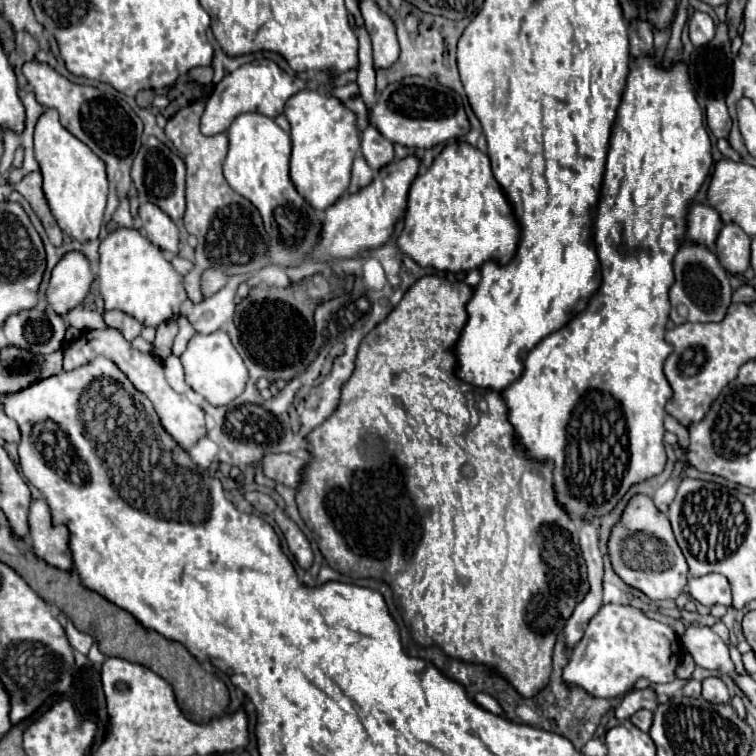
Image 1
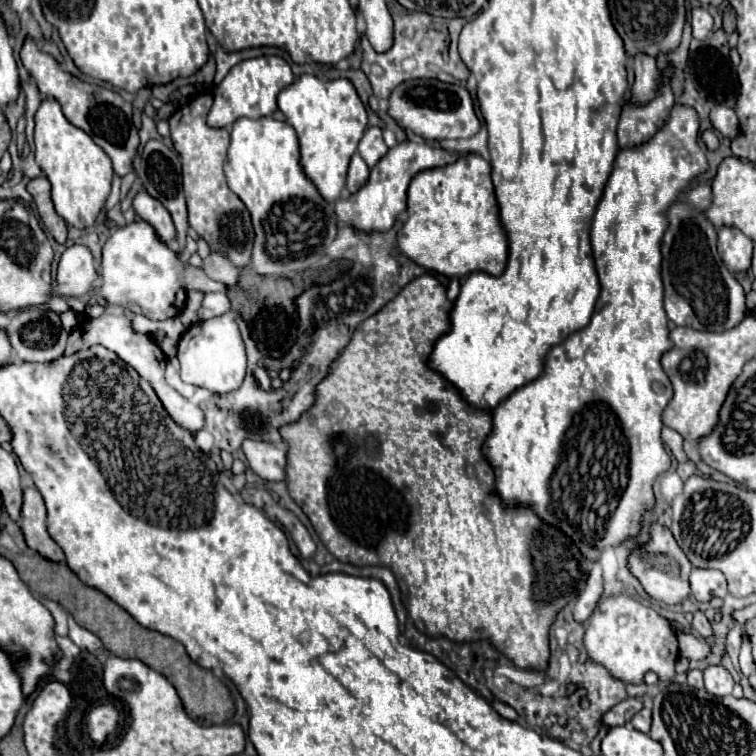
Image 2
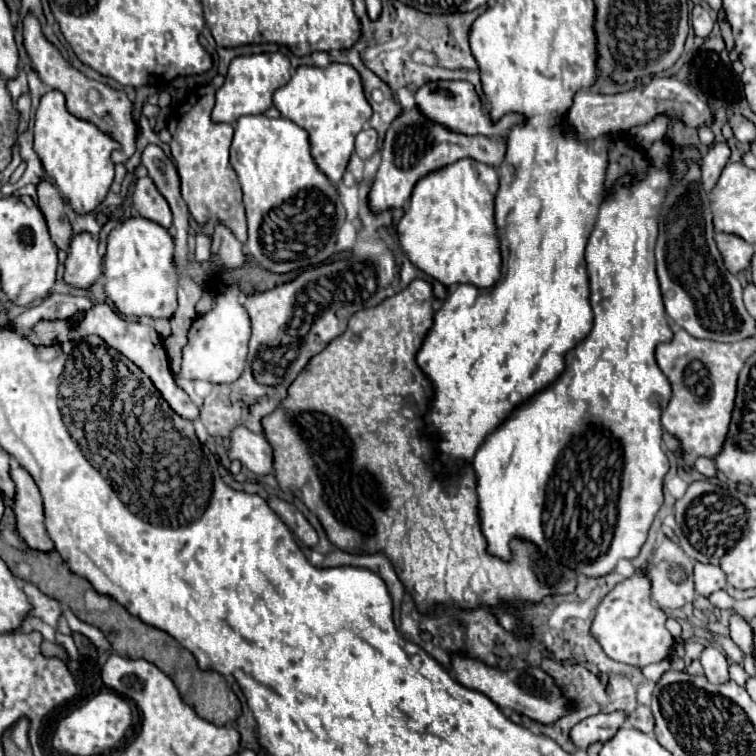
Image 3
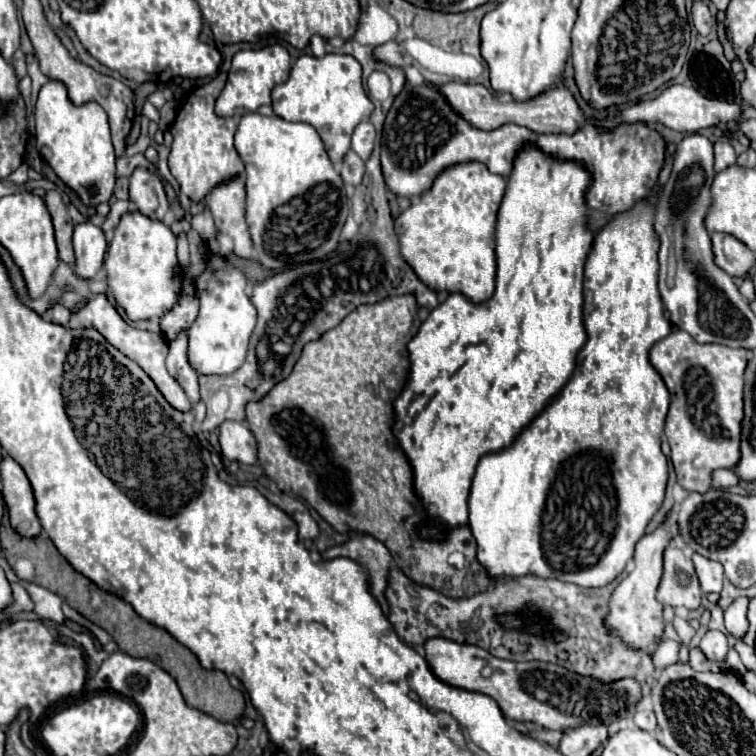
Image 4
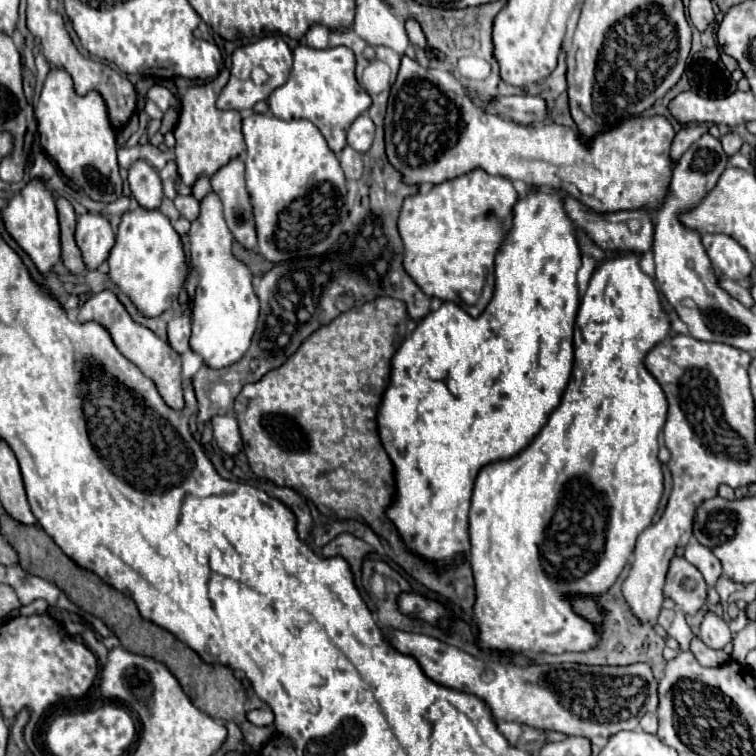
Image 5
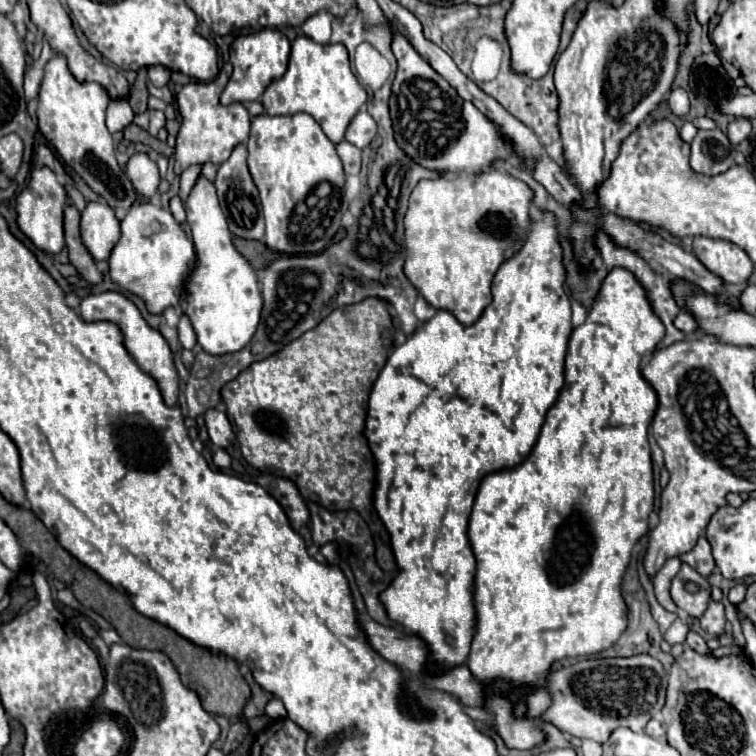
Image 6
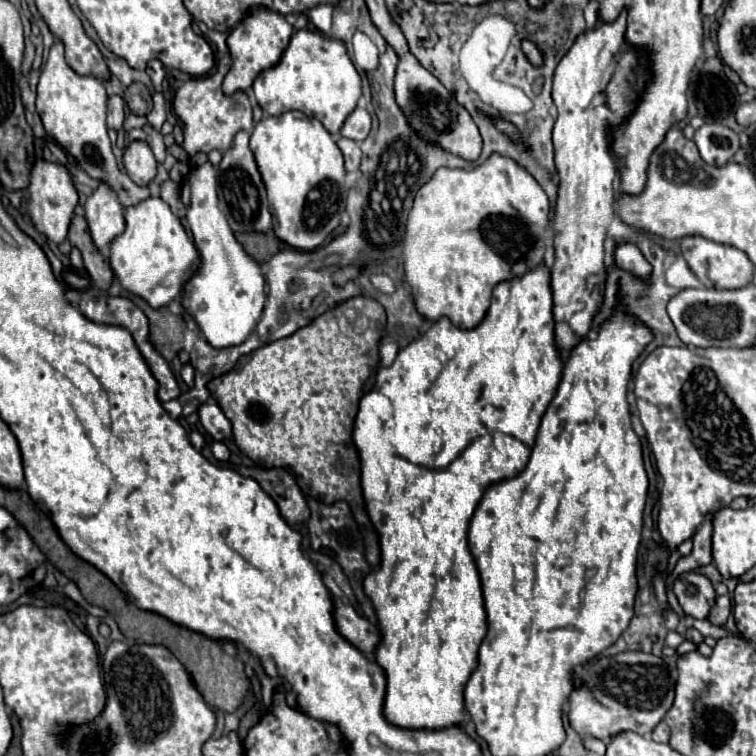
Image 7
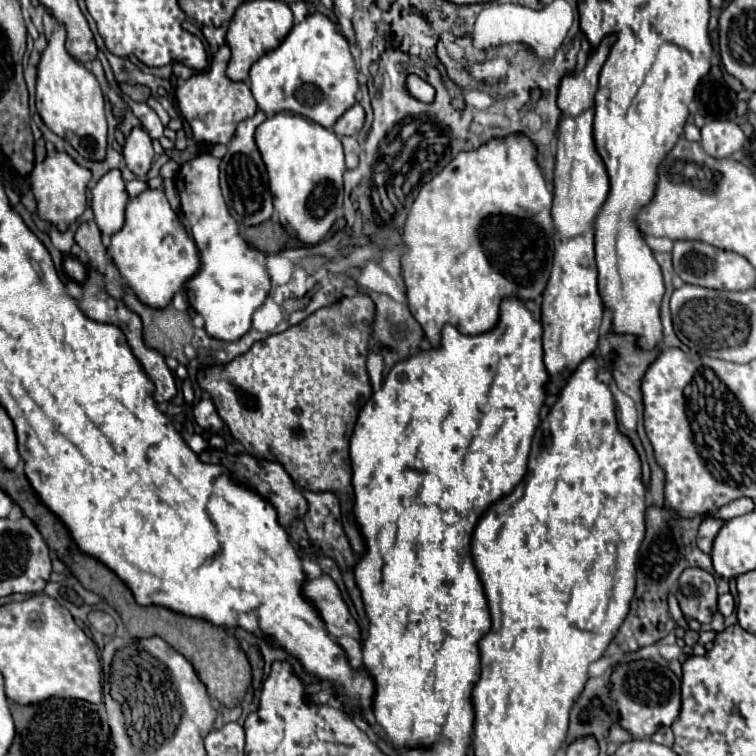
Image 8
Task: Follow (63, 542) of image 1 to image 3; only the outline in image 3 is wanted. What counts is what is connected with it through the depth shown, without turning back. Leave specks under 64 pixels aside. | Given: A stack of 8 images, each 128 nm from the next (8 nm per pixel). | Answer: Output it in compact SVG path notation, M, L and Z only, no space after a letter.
M12 464L10 476L12 476L14 484L16 484L16 496L14 496L12 510L16 514L18 534L22 536L22 540L30 548L44 550L44 552L52 550L54 544L48 538L46 528L44 528L42 496L38 492L36 482L28 474L28 470L24 470L20 464Z

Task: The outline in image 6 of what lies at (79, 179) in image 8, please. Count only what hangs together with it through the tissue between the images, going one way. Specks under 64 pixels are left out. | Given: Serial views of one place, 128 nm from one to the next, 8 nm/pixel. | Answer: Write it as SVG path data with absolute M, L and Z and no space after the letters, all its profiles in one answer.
M46 166L34 168L30 174L28 186L18 194L18 226L20 230L38 246L50 254L58 254L64 248L64 204L66 204L66 190L56 180L54 172Z

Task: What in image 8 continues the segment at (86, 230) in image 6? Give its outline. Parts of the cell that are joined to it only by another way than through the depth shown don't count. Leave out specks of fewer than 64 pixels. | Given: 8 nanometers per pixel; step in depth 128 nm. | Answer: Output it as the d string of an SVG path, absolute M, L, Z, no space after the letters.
M110 170L92 188L92 210L100 232L110 236L122 228L126 202L128 202L128 192L122 172Z

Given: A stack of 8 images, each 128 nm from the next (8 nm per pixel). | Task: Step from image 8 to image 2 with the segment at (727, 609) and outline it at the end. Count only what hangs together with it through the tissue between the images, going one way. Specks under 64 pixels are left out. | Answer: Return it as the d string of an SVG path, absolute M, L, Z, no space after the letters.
M716 664L716 666L708 666L704 670L704 688L714 694L714 696L726 696L726 694L732 694L732 686L734 686L734 680L730 676L730 672L722 666L722 664Z

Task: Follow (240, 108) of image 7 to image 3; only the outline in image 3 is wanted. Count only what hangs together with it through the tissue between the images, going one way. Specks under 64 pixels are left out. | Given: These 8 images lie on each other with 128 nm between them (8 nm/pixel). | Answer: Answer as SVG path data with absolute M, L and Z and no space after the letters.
M216 76L212 82L202 86L184 106L178 108L176 120L168 122L168 130L172 134L170 150L180 174L182 198L188 204L190 214L198 224L206 224L208 218L216 222L222 220L238 240L246 242L246 216L242 204L242 188L238 182L238 174L230 164L230 142L234 128L232 124L212 122L210 112L214 108L214 94L222 86L224 78Z

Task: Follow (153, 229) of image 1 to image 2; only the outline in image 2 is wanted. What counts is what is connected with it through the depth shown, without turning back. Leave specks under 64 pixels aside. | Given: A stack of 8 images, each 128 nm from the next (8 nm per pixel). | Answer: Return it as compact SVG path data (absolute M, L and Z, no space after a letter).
M140 190L134 198L134 210L136 214L146 220L148 224L154 226L156 234L164 240L164 242L170 242L174 240L176 236L176 230L174 230L174 224L170 220L170 212L166 212L166 208L162 206L162 202L154 200L146 190Z

